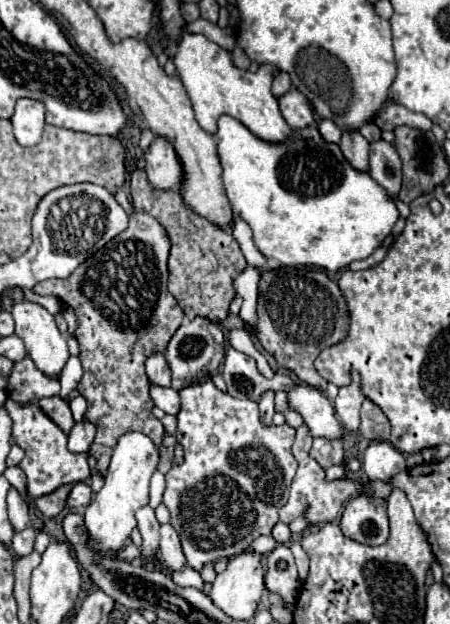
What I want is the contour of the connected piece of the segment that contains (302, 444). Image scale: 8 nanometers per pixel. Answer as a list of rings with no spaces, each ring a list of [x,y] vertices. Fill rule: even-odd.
[[[301,426],[297,430],[297,436],[295,436],[295,442],[293,442],[293,456],[297,458],[299,462],[299,470],[297,470],[297,476],[291,484],[291,494],[289,494],[289,502],[281,508],[279,512],[279,518],[281,522],[289,524],[293,518],[297,518],[299,514],[305,514],[305,506],[307,506],[307,522],[311,524],[327,524],[327,522],[333,522],[341,510],[343,510],[343,502],[349,500],[349,496],[355,496],[359,494],[359,484],[357,482],[349,482],[349,480],[335,480],[335,482],[327,482],[325,480],[325,470],[313,460],[309,458],[309,450],[311,450],[311,442],[313,438],[309,436],[309,430],[307,426]]]

